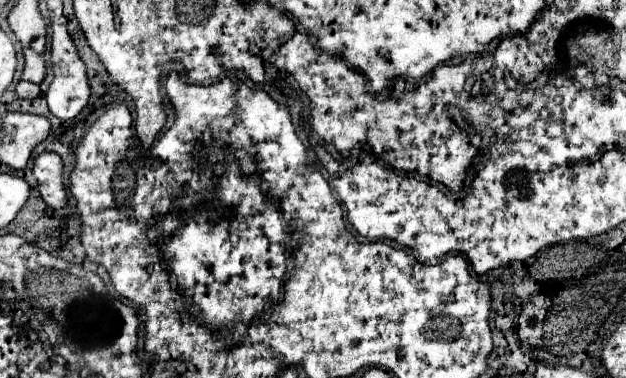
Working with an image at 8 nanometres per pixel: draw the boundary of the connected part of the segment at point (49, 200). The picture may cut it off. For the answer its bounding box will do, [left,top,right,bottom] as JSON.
[32,151,68,209]

